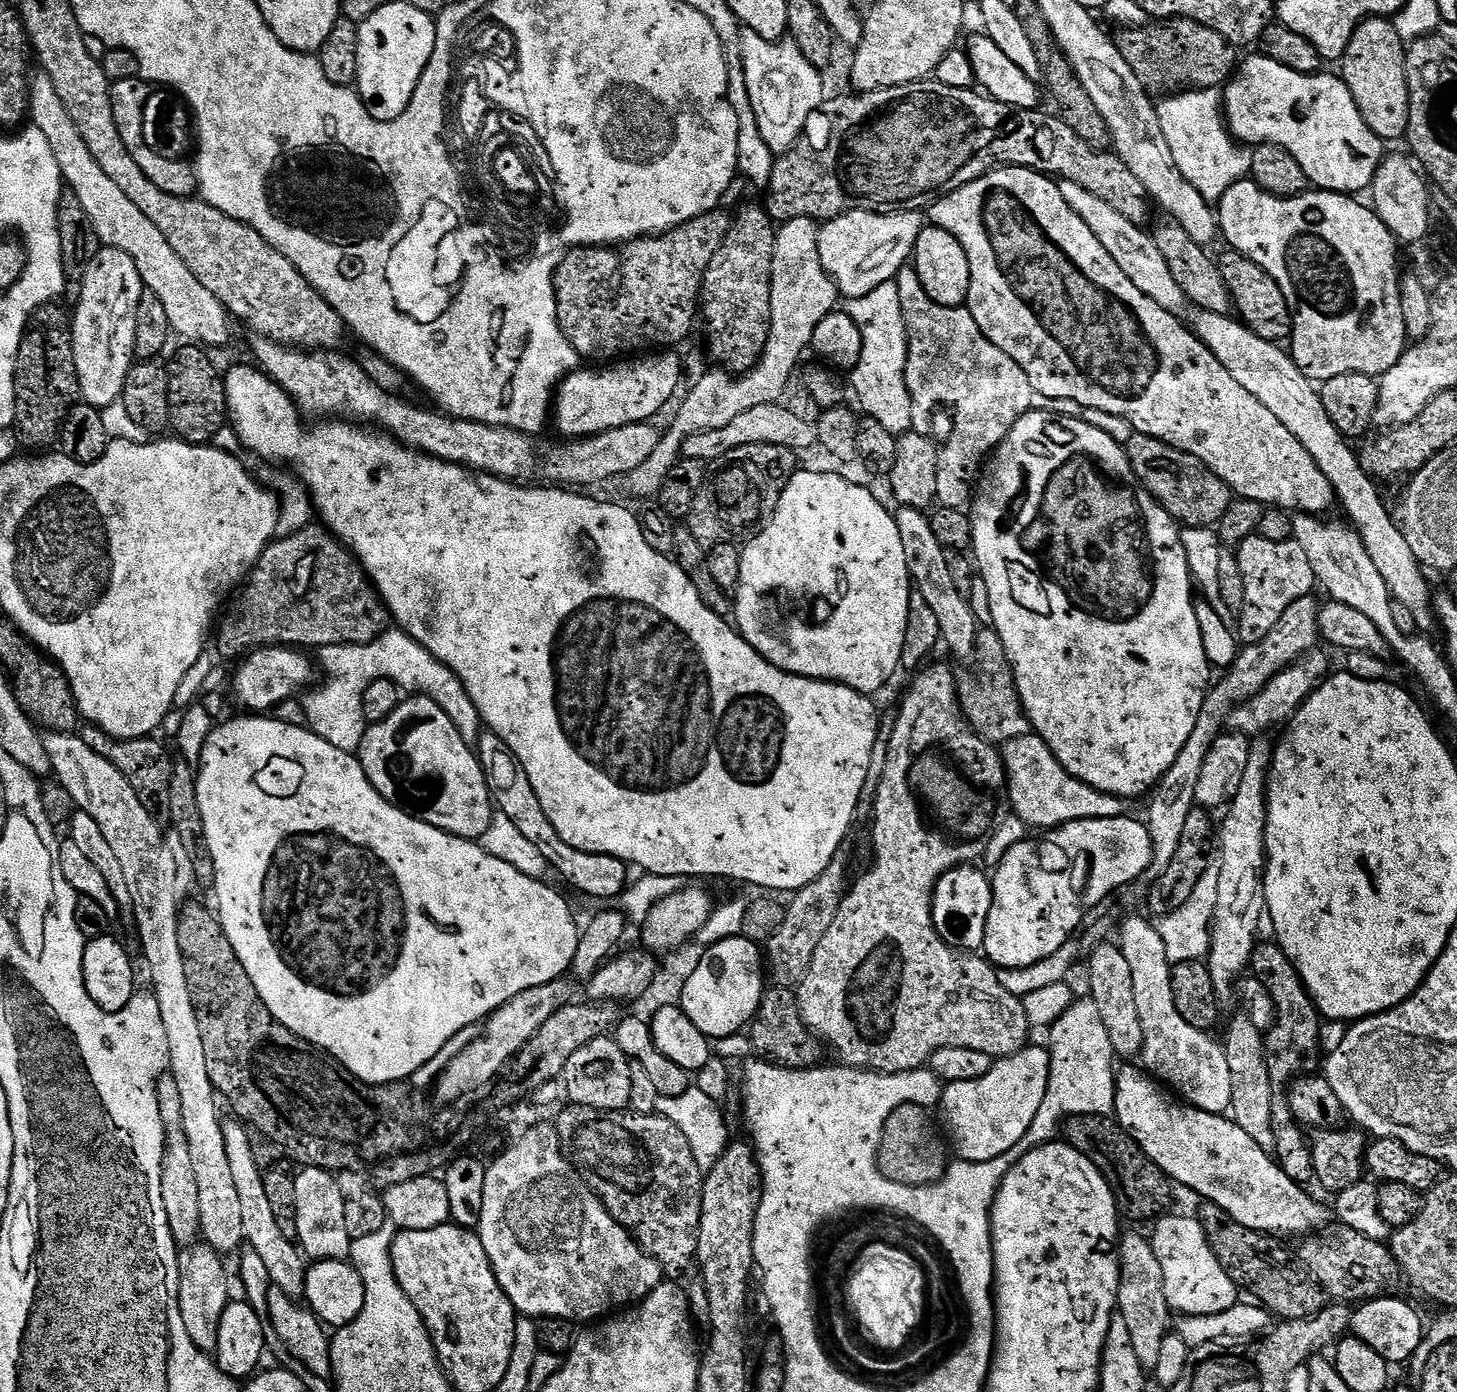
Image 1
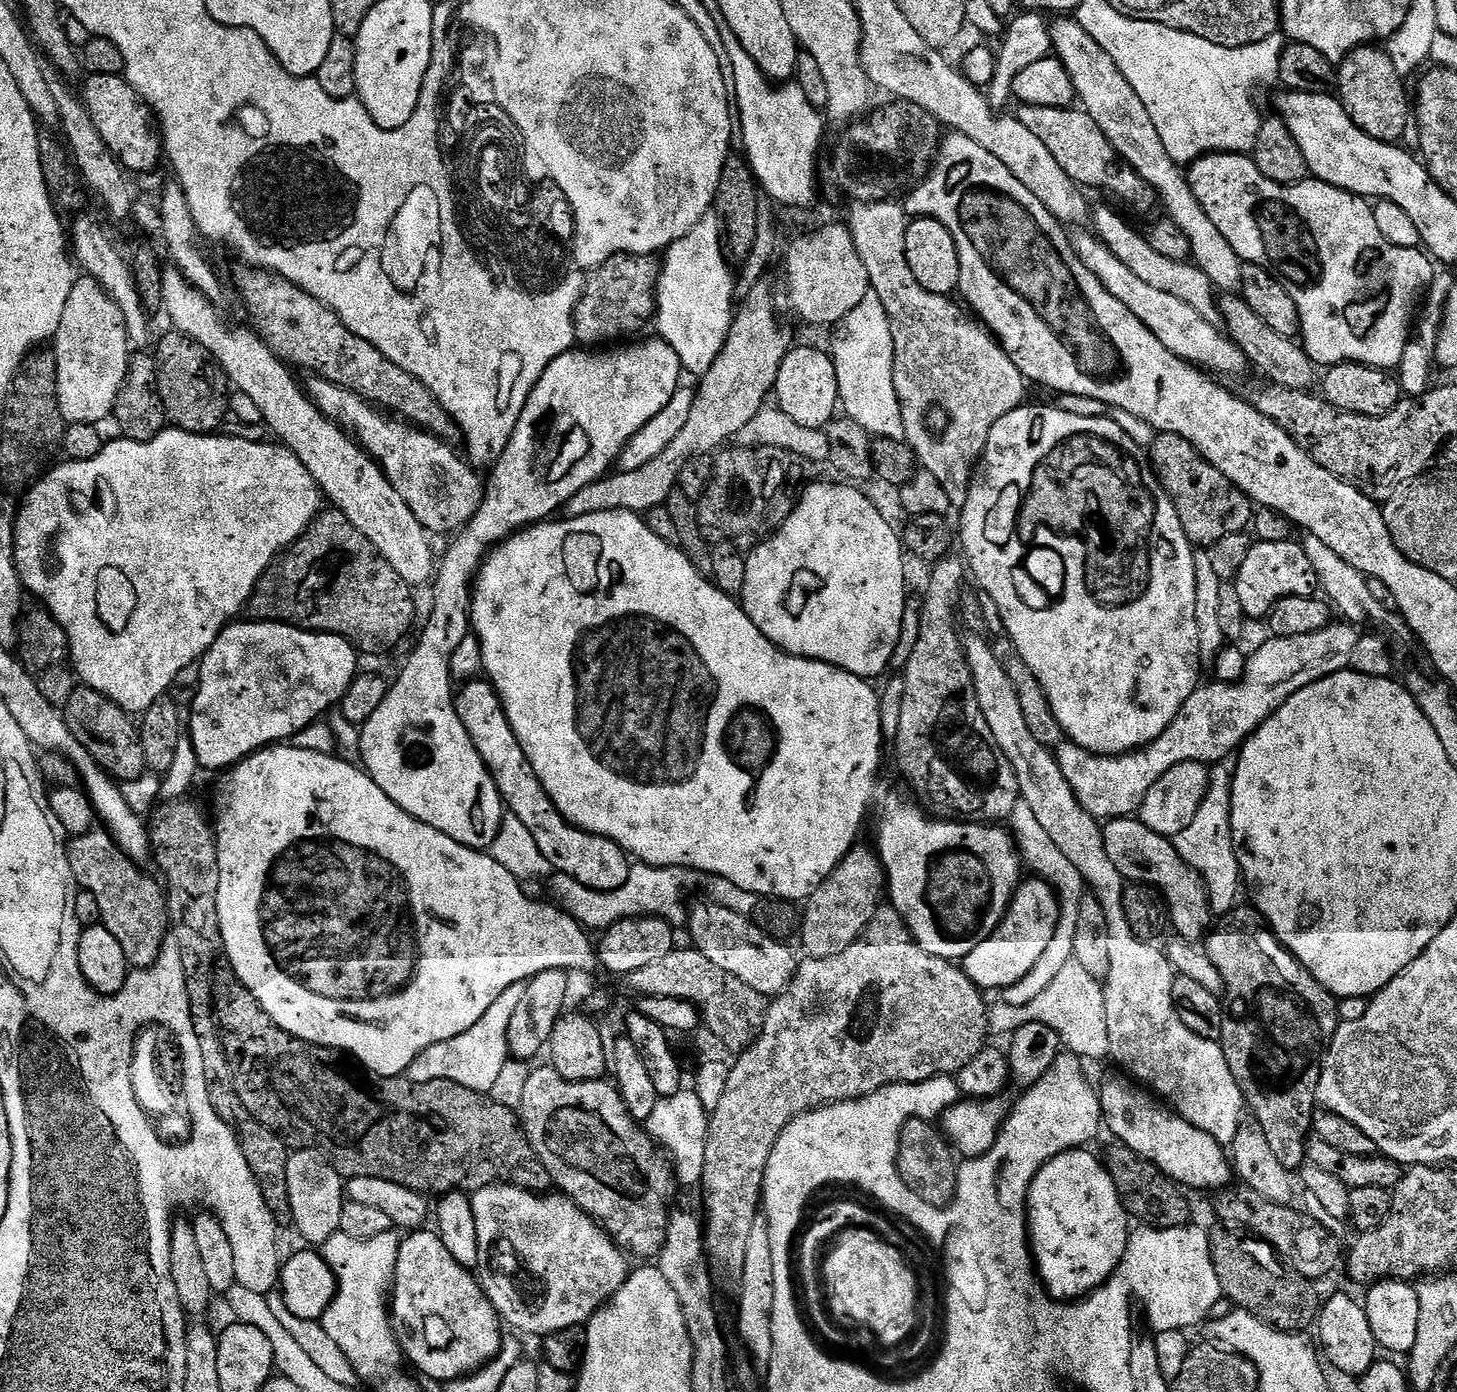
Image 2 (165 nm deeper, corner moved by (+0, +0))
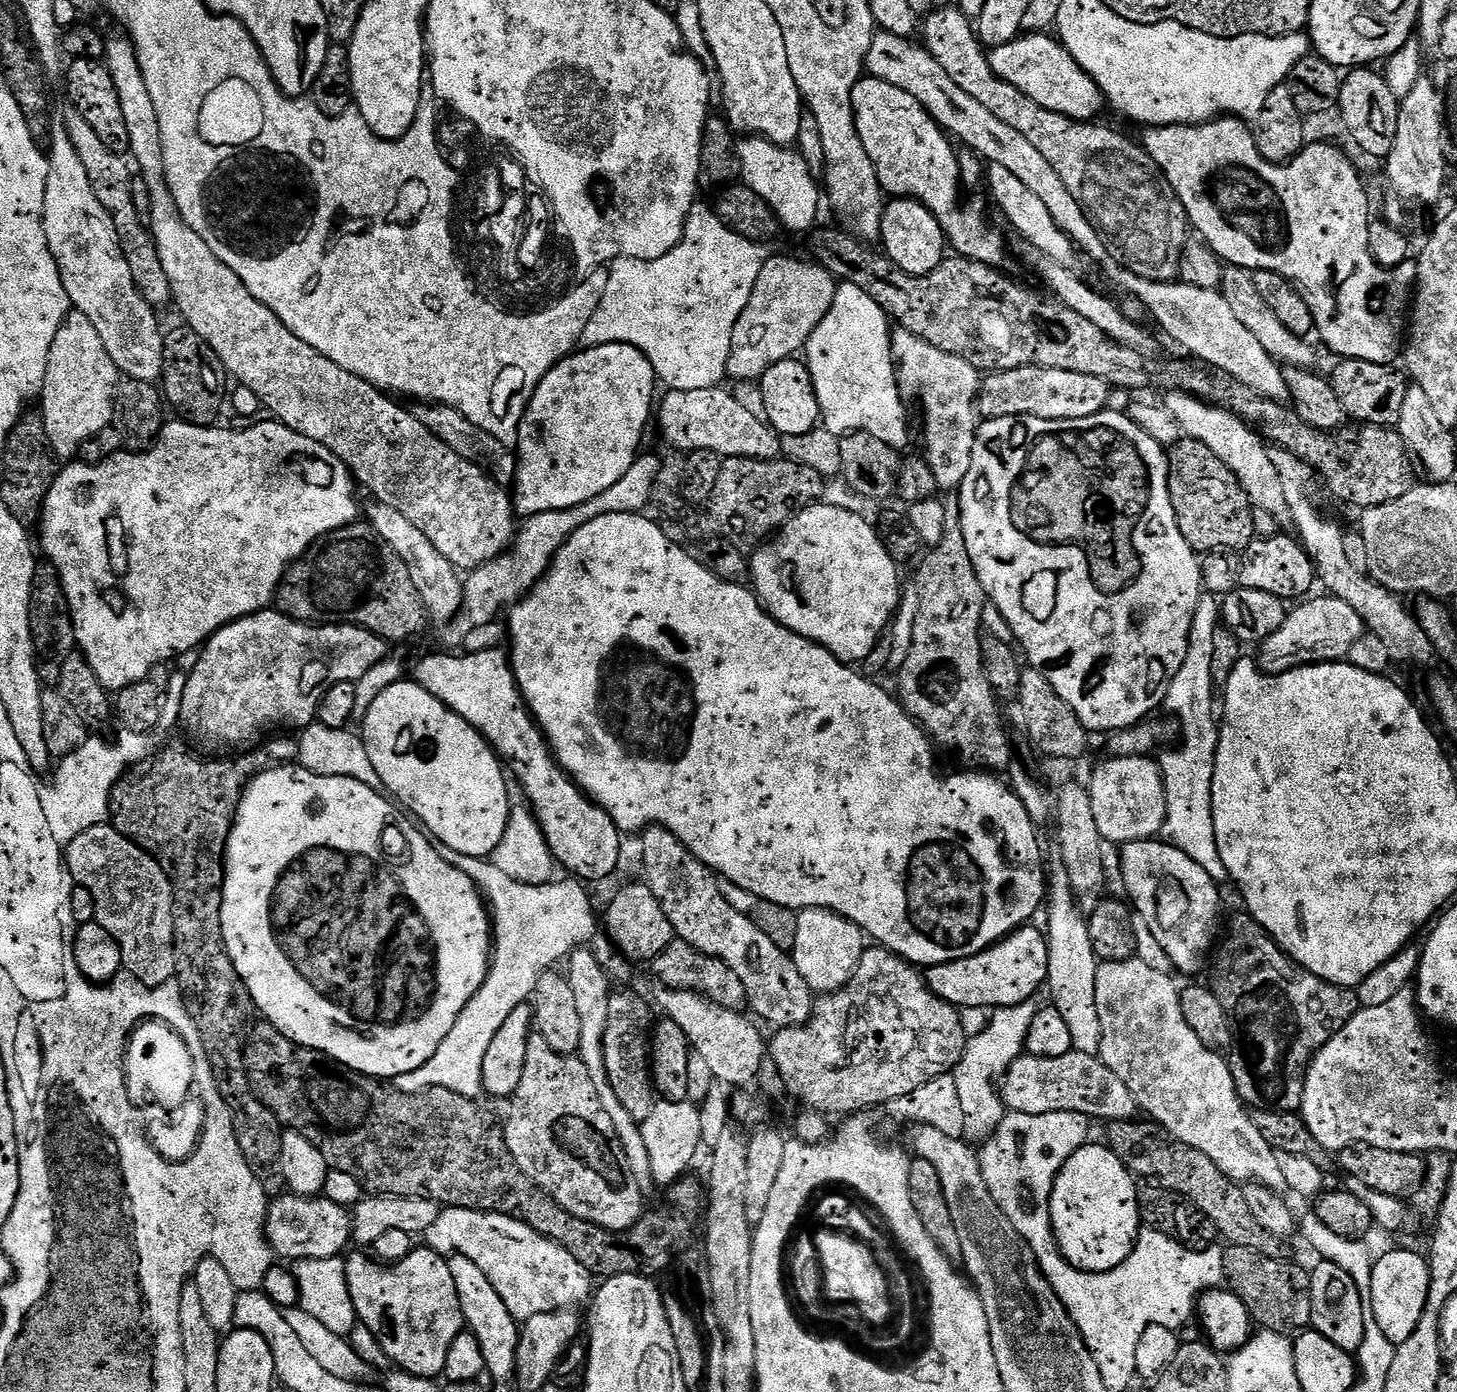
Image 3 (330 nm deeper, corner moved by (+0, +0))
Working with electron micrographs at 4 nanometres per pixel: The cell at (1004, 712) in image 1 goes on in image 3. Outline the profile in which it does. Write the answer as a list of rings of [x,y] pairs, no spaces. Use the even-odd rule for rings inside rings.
[[[1024,668],[1020,683],[1020,716],[1024,719],[1024,728],[1028,731],[1028,740],[1044,756],[1052,760],[1076,760],[1088,748],[1090,733],[1078,722],[1078,714],[1058,698],[1054,686],[1046,682],[1046,678],[1036,668]]]

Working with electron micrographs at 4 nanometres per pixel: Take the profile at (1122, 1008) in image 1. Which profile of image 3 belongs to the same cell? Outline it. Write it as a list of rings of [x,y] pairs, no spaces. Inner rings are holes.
[[[1068,780],[1060,789],[1054,792],[1054,824],[1056,820],[1056,844],[1058,855],[1062,858],[1062,866],[1066,866],[1066,878],[1070,878],[1070,890],[1076,899],[1080,911],[1090,914],[1098,906],[1098,902],[1105,899],[1104,883],[1108,880],[1108,872],[1104,869],[1104,848],[1106,841],[1102,834],[1098,834],[1098,825],[1094,822],[1094,810],[1090,806],[1090,794],[1083,783],[1075,784]]]

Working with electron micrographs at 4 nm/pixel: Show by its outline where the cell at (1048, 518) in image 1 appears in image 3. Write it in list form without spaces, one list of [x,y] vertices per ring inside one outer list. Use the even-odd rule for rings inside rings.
[[[1105,410],[1098,414],[1090,414],[1090,418],[1074,418],[1073,420],[1047,420],[1046,418],[1034,418],[1033,416],[1007,416],[1006,418],[984,420],[976,430],[974,450],[970,454],[970,471],[968,471],[962,486],[958,489],[962,534],[966,538],[966,550],[970,554],[970,562],[974,562],[974,570],[984,587],[985,597],[991,604],[998,606],[998,610],[1002,610],[1002,618],[1006,618],[1006,622],[1010,622],[1013,641],[1018,645],[1023,659],[1044,675],[1046,682],[1050,682],[1050,686],[1054,686],[1058,698],[1062,698],[1062,702],[1066,702],[1066,706],[1070,706],[1070,710],[1074,710],[1074,714],[1078,714],[1078,722],[1082,722],[1082,726],[1092,734],[1096,734],[1096,732],[1108,732],[1107,734],[1123,732],[1126,728],[1132,728],[1138,723],[1147,721],[1151,717],[1148,715],[1155,708],[1159,709],[1163,705],[1170,682],[1174,682],[1174,674],[1178,674],[1178,670],[1182,670],[1182,662],[1186,662],[1186,646],[1190,638],[1192,615],[1198,606],[1198,598],[1202,594],[1200,556],[1188,545],[1186,538],[1182,538],[1182,530],[1178,530],[1174,506],[1170,502],[1170,494],[1168,493],[1168,454],[1165,445],[1159,444],[1154,438],[1150,438],[1150,434],[1146,434],[1146,430],[1142,430],[1142,426],[1138,426],[1123,411],[1112,411]]]

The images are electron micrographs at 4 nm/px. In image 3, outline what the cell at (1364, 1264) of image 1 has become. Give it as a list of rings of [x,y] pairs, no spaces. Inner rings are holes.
[[[1140,1118],[1131,1120],[1114,1120],[1107,1125],[1109,1148],[1119,1160],[1128,1168],[1133,1177],[1141,1178],[1160,1187],[1177,1192],[1179,1196],[1186,1197],[1210,1222],[1214,1222],[1217,1233],[1228,1239],[1227,1243],[1234,1248],[1249,1248],[1267,1256],[1276,1256],[1278,1241],[1270,1234],[1270,1230],[1262,1230],[1250,1214],[1246,1206],[1243,1187],[1232,1180],[1206,1154],[1194,1150],[1194,1146],[1186,1146],[1180,1140],[1165,1138],[1166,1133],[1159,1124],[1147,1122],[1143,1124]]]

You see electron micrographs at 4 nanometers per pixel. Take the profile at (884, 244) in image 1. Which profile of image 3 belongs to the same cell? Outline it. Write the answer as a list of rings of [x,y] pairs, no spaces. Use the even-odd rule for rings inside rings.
[[[769,255],[730,338],[727,375],[731,379],[759,381],[768,368],[793,359],[811,340],[818,322],[834,302],[838,281],[821,264],[808,260]]]

